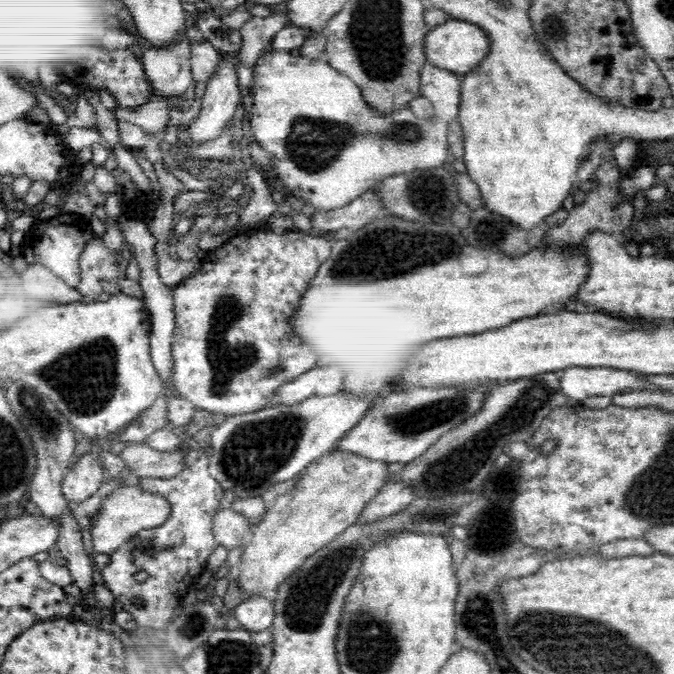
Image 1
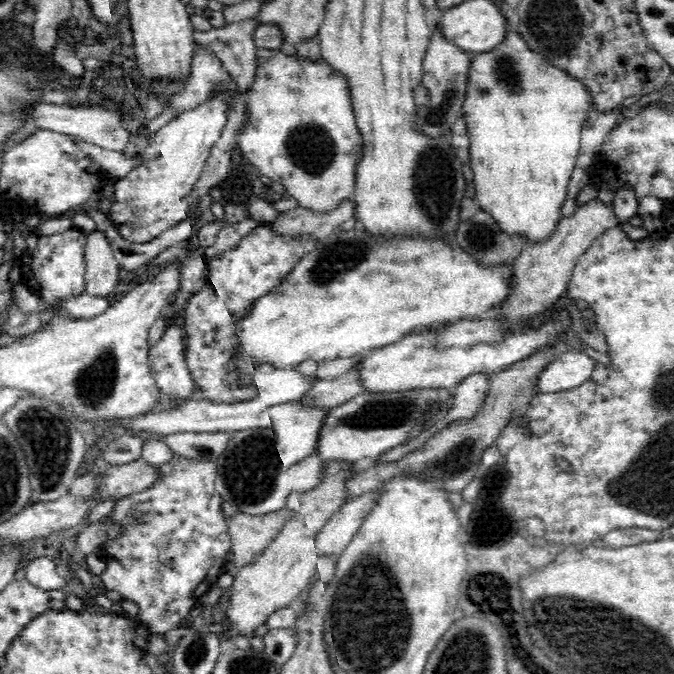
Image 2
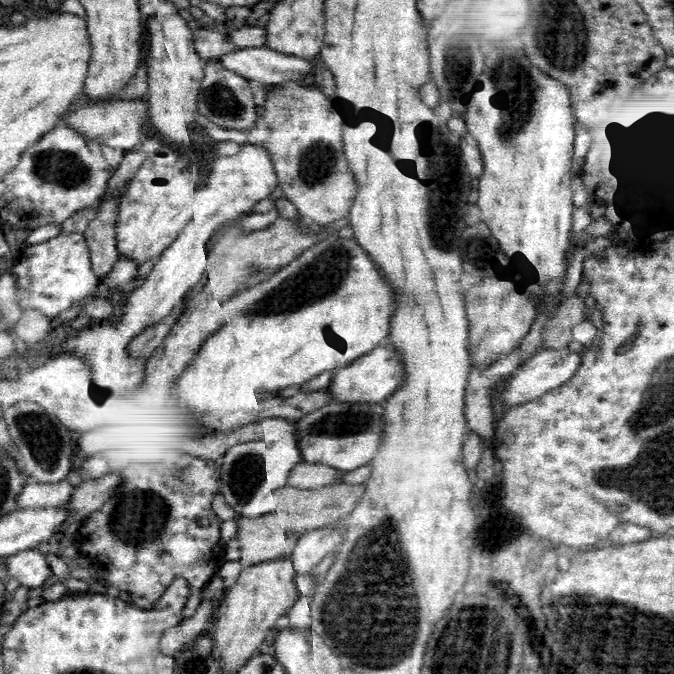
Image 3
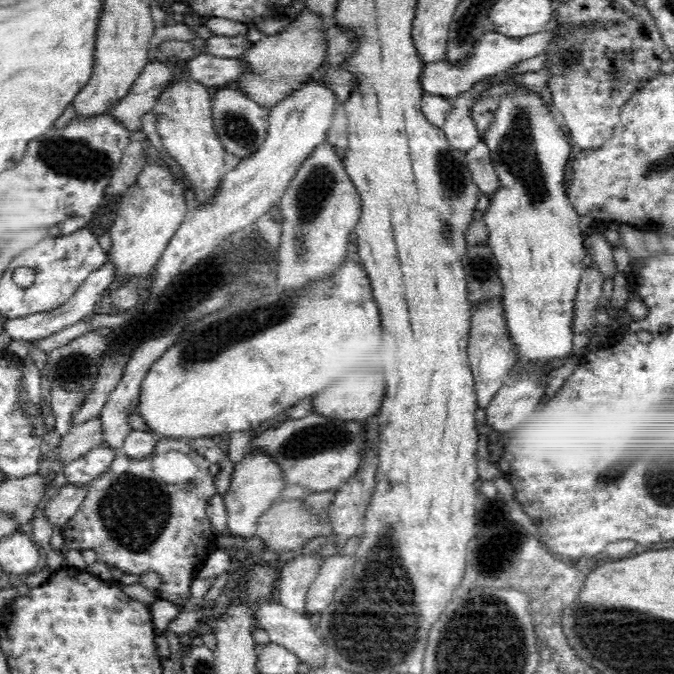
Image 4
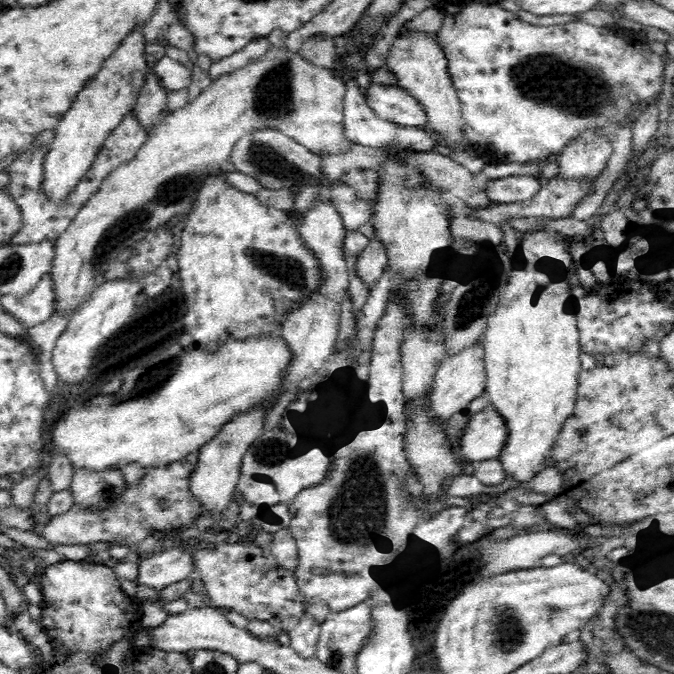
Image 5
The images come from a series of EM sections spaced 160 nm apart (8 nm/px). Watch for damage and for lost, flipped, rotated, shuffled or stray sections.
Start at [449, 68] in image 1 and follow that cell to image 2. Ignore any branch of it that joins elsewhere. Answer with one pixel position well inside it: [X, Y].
[477, 26]

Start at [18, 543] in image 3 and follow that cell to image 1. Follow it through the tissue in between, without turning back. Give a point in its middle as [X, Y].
[85, 477]

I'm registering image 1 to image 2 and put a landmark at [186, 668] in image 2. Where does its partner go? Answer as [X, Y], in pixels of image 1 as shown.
[183, 658]

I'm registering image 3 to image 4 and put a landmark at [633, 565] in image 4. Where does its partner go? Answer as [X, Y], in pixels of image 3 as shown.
[631, 555]

